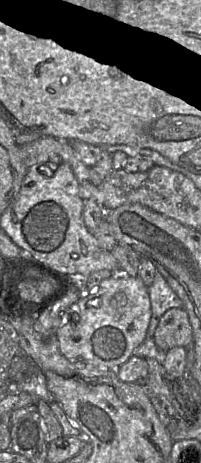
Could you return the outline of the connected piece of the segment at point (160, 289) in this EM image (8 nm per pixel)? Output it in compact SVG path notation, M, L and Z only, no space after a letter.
M157 269L153 282L147 288L151 305L151 317L147 329L147 336L152 337L161 316L170 308L183 307L183 302Z

